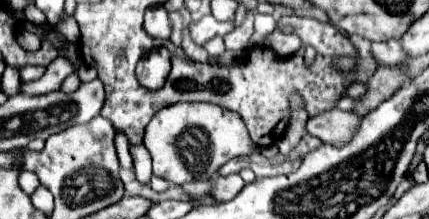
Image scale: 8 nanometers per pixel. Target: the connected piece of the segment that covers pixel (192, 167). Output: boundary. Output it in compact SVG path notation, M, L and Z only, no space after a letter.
M178 103L176 107L164 107L164 111L158 111L148 123L144 147L152 155L154 175L174 185L210 179L226 161L258 151L240 115L212 107L210 103Z

